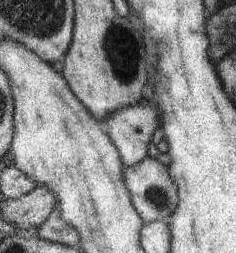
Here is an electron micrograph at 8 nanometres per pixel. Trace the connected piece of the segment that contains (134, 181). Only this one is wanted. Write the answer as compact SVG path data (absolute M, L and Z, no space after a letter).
M146 155L140 163L125 166L122 177L131 202L144 224L170 217L178 199L176 187L166 173L166 167L156 157Z

